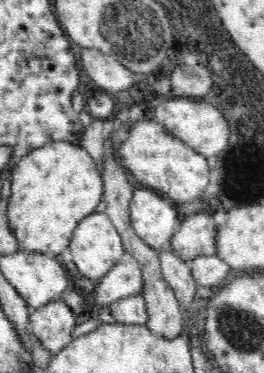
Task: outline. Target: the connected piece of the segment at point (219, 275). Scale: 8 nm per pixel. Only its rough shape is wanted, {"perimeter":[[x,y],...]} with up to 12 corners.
{"perimeter":[[219,254],[190,260],[199,285],[221,283],[231,267]]}

